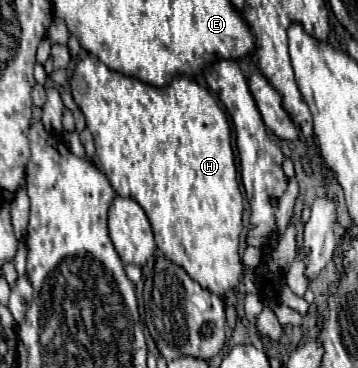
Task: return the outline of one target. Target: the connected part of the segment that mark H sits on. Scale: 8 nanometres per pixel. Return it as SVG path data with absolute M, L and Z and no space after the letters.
M86 55L70 77L71 93L86 117L86 127L94 135L100 169L122 197L134 197L146 211L158 249L206 287L224 295L230 289L258 293L256 273L242 263L238 245L242 233L244 197L236 179L230 125L210 91L190 77L174 77L166 87L146 85L134 77L110 71L94 55Z

